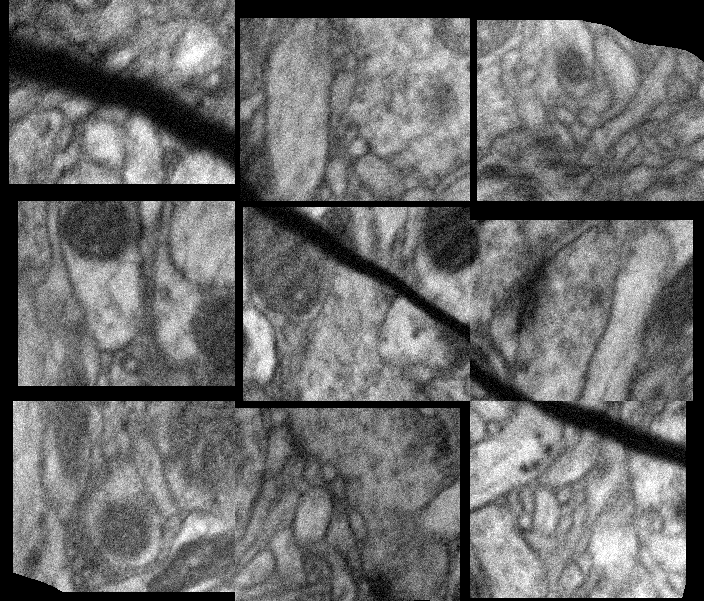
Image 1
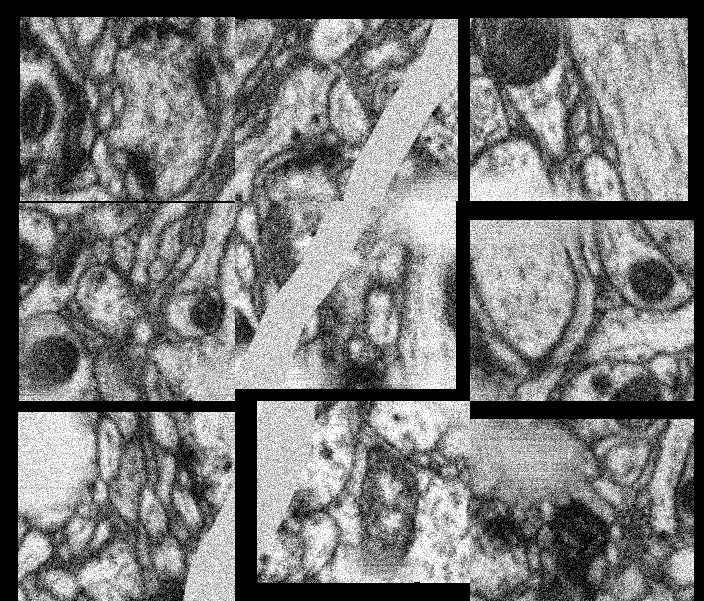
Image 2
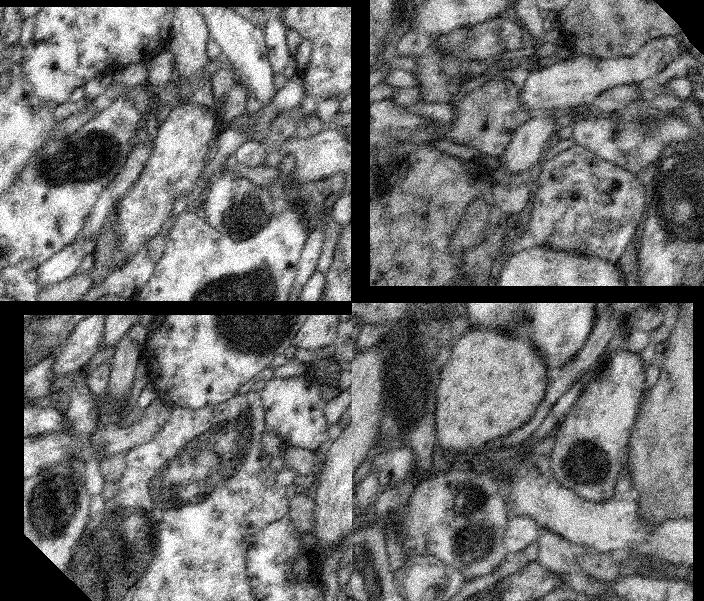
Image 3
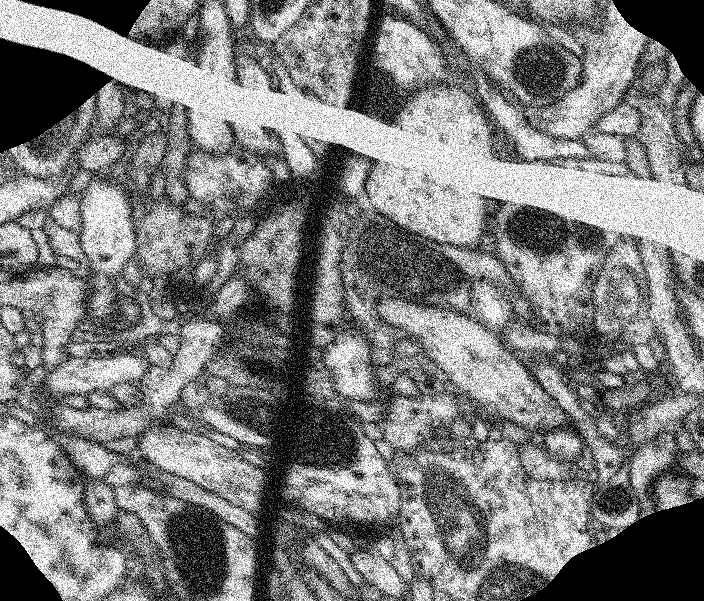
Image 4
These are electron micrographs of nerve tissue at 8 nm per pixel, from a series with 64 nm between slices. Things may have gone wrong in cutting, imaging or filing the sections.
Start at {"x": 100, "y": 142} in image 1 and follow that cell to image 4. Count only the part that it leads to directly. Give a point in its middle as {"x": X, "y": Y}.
{"x": 623, "y": 122}

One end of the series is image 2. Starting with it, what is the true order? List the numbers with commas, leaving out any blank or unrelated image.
2, 3, 4, 1

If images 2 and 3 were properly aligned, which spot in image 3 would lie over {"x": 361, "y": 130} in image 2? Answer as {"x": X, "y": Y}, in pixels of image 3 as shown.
{"x": 519, "y": 177}

